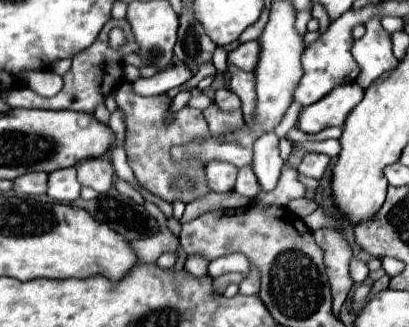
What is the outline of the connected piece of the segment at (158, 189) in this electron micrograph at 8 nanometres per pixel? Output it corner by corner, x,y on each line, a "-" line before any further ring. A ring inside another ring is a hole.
123,83
123,87
117,91
117,107
123,109
125,113
125,125
127,125
127,141
125,141
125,149
127,149
127,163
133,169
137,181
149,189
153,195
159,195
165,201
175,201
175,199
185,199
185,201
193,201
205,193
209,193
207,189
207,181
205,181
205,165
201,165
199,161
171,161
171,147
173,145
181,145
187,143
195,137
205,137
209,133
207,121
203,117
203,113
199,109
191,109
191,107
183,107
181,111
177,111
175,119
171,123
165,123
165,119
171,115
167,111
169,105
169,97
167,95
159,95
159,97
141,97
135,95
131,91
129,83
-
179,175
187,175
193,177
195,187
193,191
181,191
177,189
175,177

